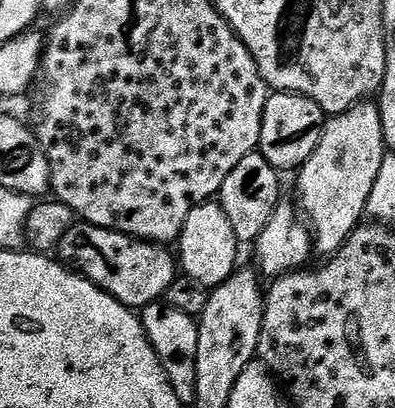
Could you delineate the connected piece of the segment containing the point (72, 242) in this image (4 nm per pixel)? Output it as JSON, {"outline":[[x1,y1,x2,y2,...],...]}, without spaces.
{"outline":[[78,222,68,230,68,234,64,234,64,238,60,238,56,256,79,276,92,281,97,288,103,288,124,307,141,310,150,304,159,303,165,297,168,286,172,286,176,275,176,260,166,252,169,251,165,247,136,240,122,232]]}

